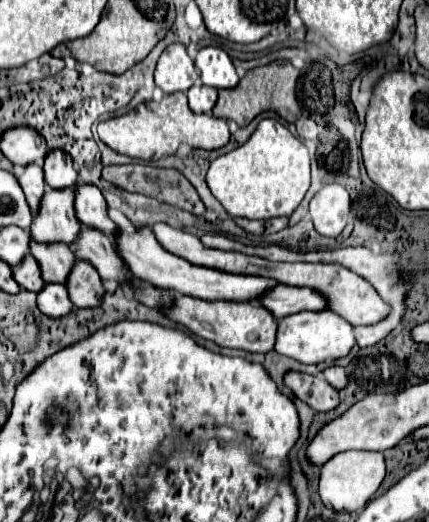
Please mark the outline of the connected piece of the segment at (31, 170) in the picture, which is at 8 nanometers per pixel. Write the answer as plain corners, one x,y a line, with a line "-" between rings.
29,164
25,168
25,174
19,178
19,184
27,196
27,202
31,206
31,212
37,214
41,206
41,196
45,194
45,176
41,172
41,164

